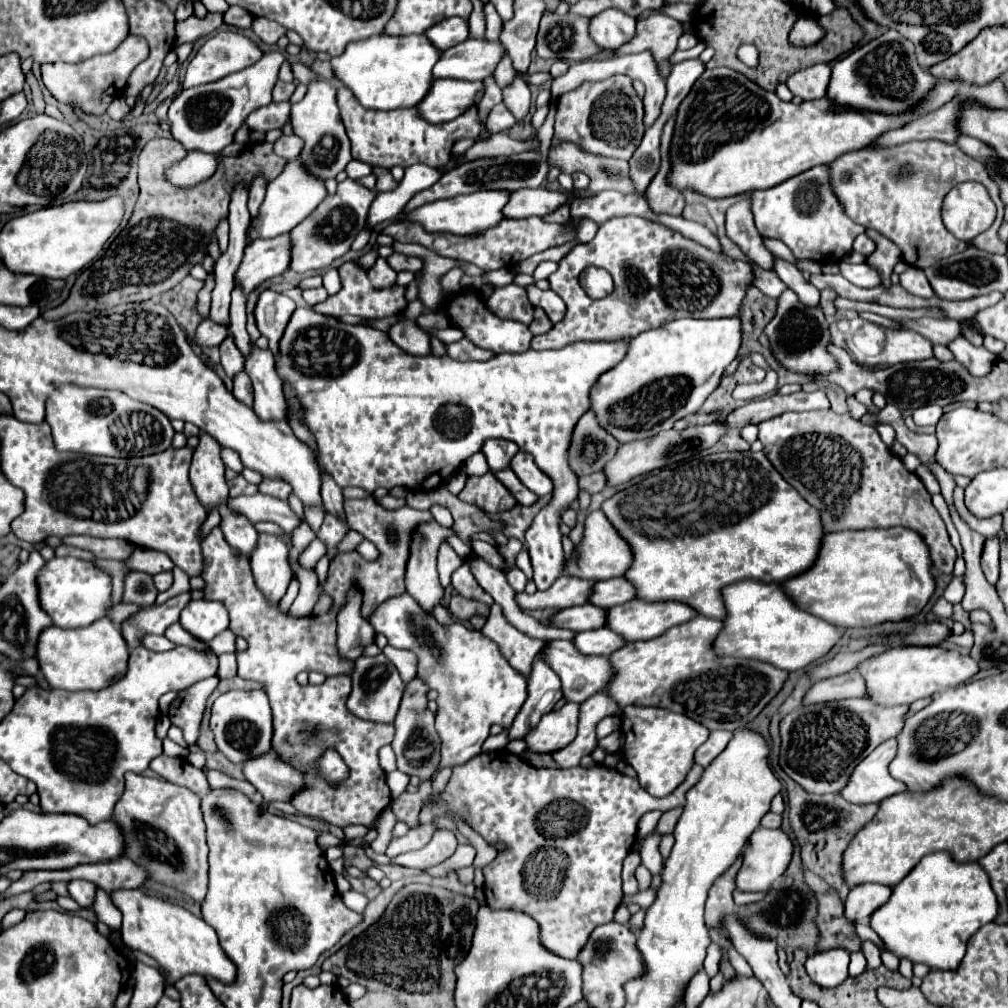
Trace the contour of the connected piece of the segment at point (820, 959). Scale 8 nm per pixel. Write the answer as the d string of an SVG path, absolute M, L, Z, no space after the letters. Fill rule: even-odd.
M845 948L815 952L805 962L811 980L823 988L833 988L839 986L843 980L847 980L849 976L847 966L849 966L849 952Z

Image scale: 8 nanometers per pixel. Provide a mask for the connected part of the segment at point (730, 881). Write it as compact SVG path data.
M739 856L735 860L735 864L713 882L713 886L709 890L709 898L705 904L705 924L709 928L719 928L723 932L723 928L719 924L721 916L735 912L735 904L733 904L731 894L735 890L735 876L741 868L741 862L743 862L743 856Z

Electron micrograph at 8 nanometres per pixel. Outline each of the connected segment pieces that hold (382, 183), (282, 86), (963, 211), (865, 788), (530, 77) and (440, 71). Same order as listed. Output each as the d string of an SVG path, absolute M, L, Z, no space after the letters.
M383 170L383 176L377 176L377 178L379 178L379 186L377 186L379 192L389 192L389 190L395 190L399 186L399 182L393 180L389 170Z
M277 82L275 88L273 88L273 102L283 102L283 100L289 100L291 94L295 90L295 84L293 82Z
M957 184L943 200L943 224L959 240L971 242L995 220L995 204L983 184Z
M891 738L877 746L853 772L849 784L841 790L853 804L879 804L887 796L905 792L907 786L889 774L889 764L897 754L897 740Z
M517 72L517 74L525 80L525 84L537 84L537 86L541 86L541 84L547 84L551 80L551 74L547 74L547 72L539 72L539 74L523 74L523 72Z
M469 38L443 52L443 60L435 64L435 78L485 80L495 72L503 56L505 48L499 40Z

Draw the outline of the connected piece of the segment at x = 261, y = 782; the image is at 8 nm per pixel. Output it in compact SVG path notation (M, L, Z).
M273 750L255 760L247 760L243 764L243 772L245 778L261 792L263 802L267 804L275 800L289 802L295 790L301 790L303 786L303 774L279 760Z

